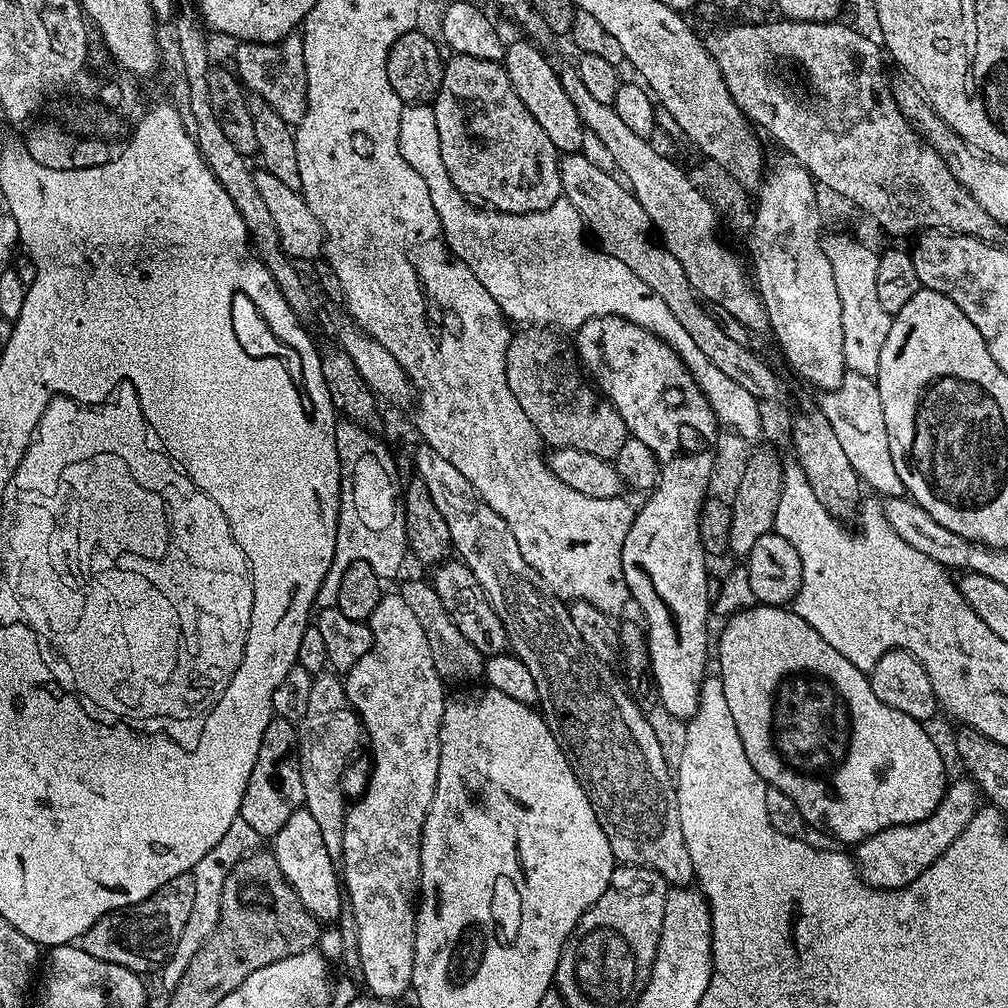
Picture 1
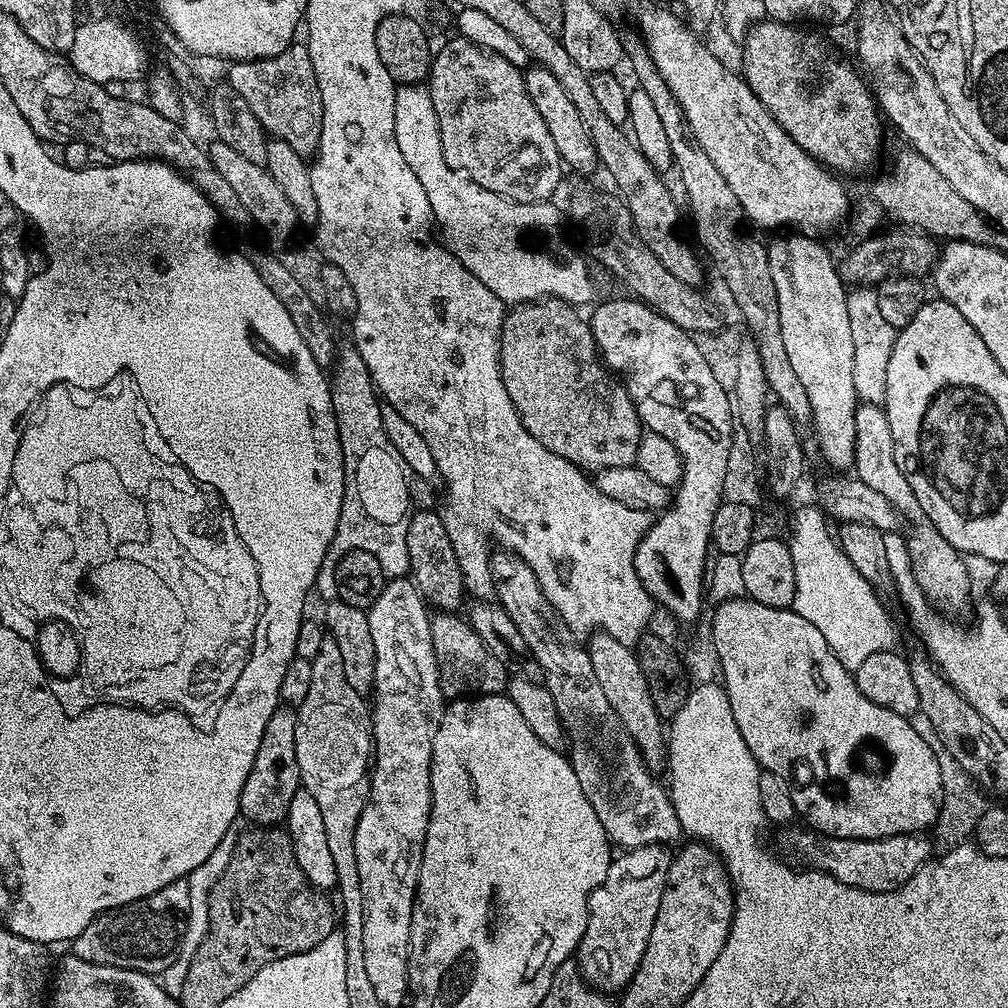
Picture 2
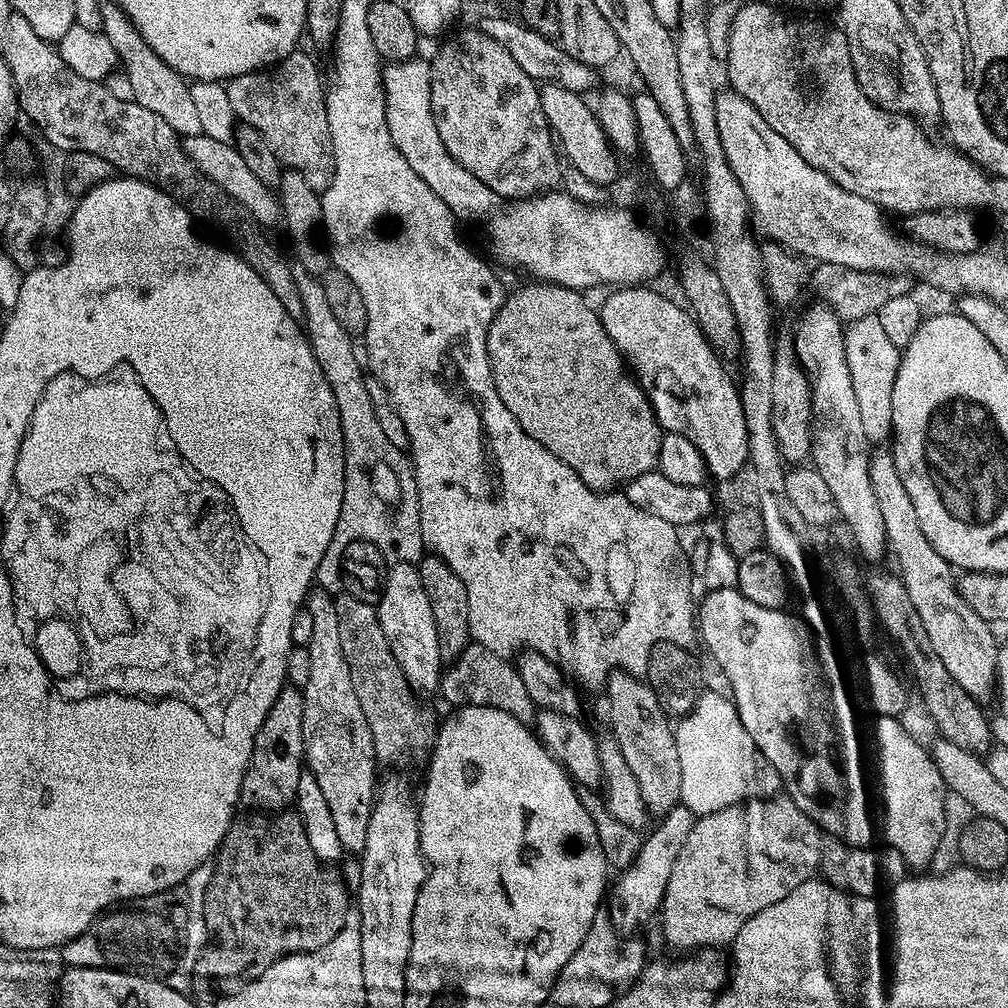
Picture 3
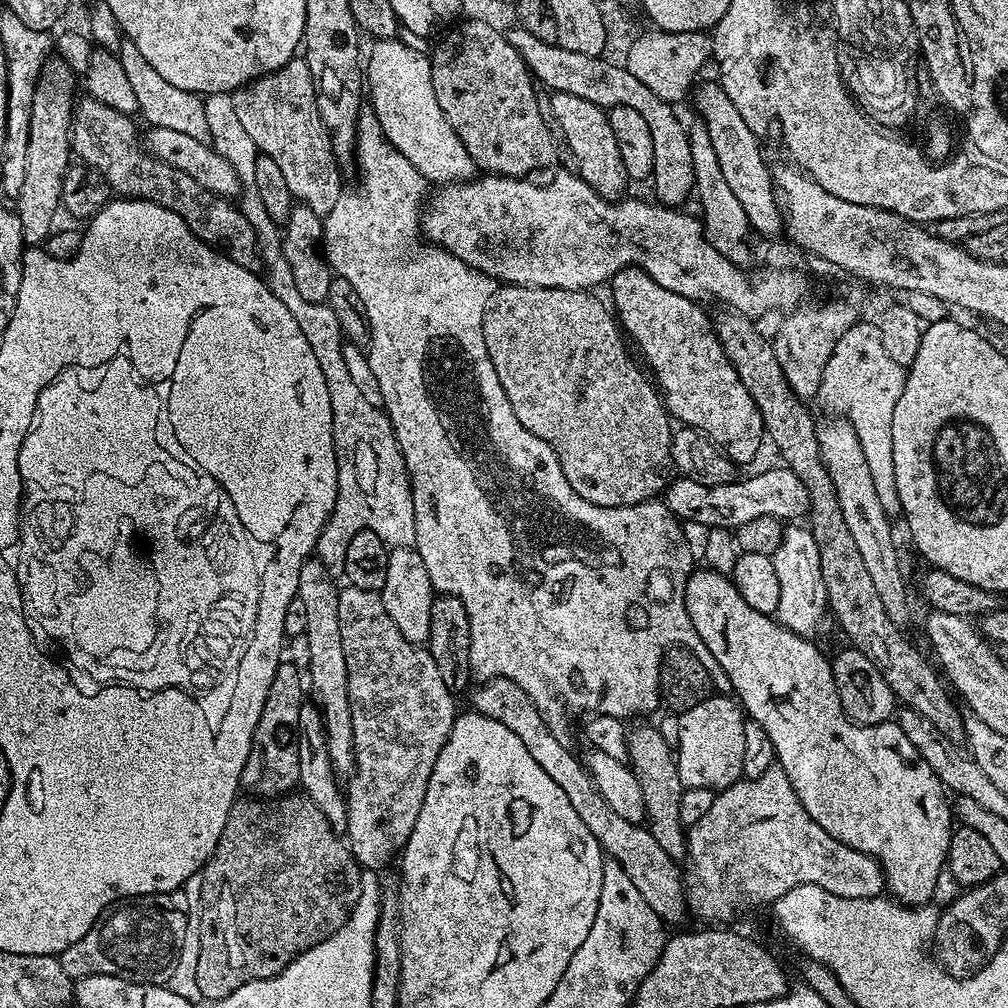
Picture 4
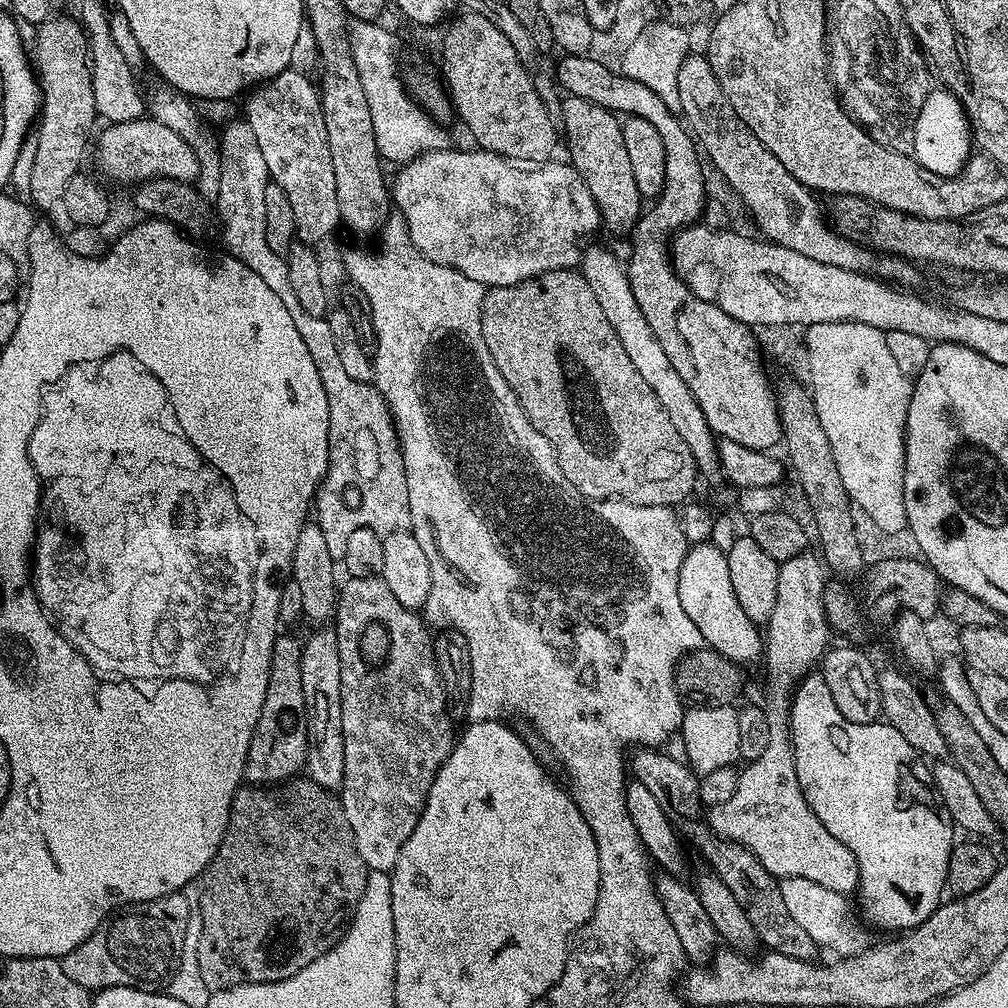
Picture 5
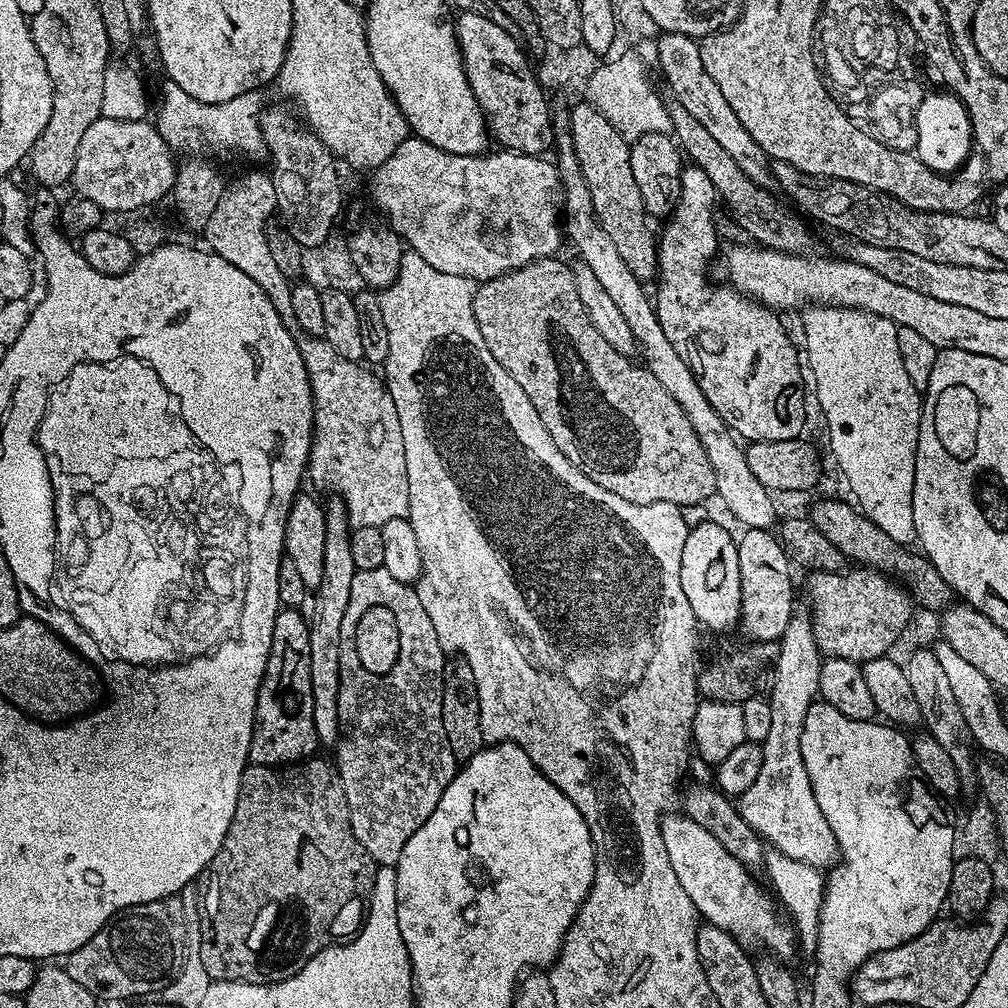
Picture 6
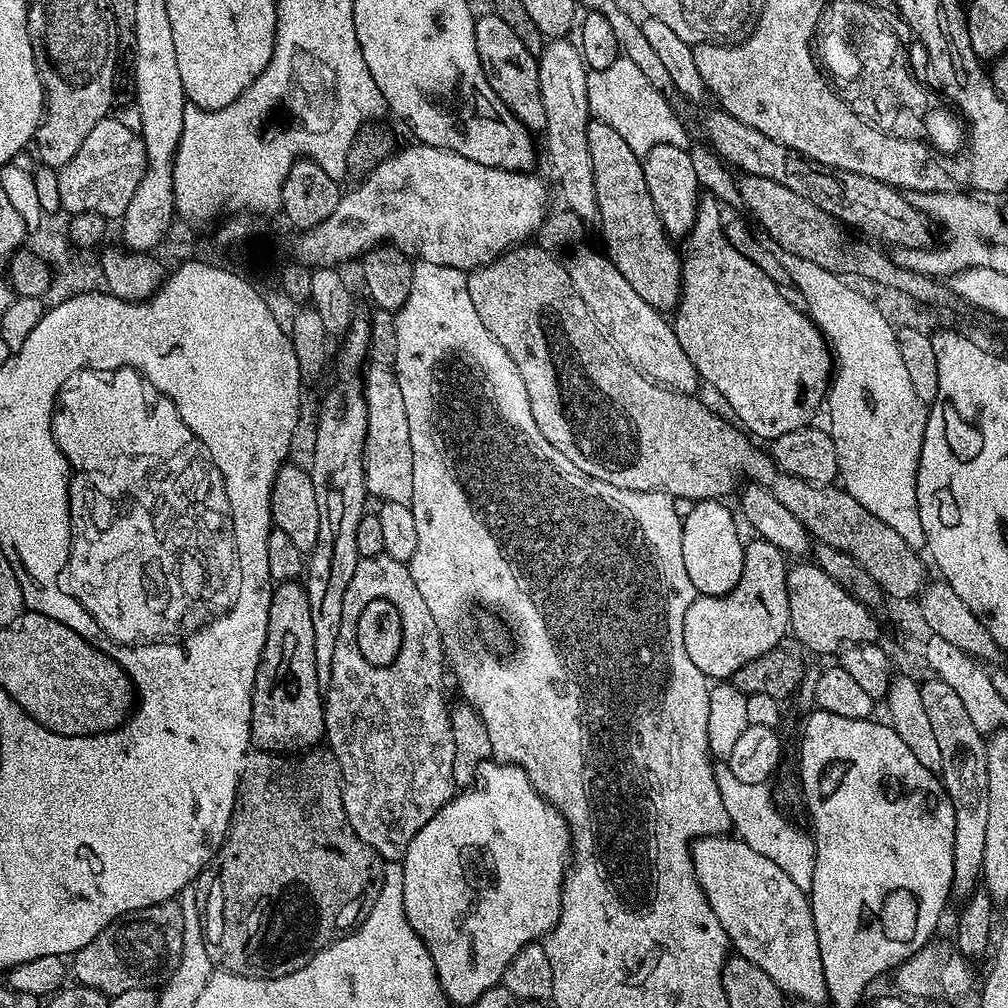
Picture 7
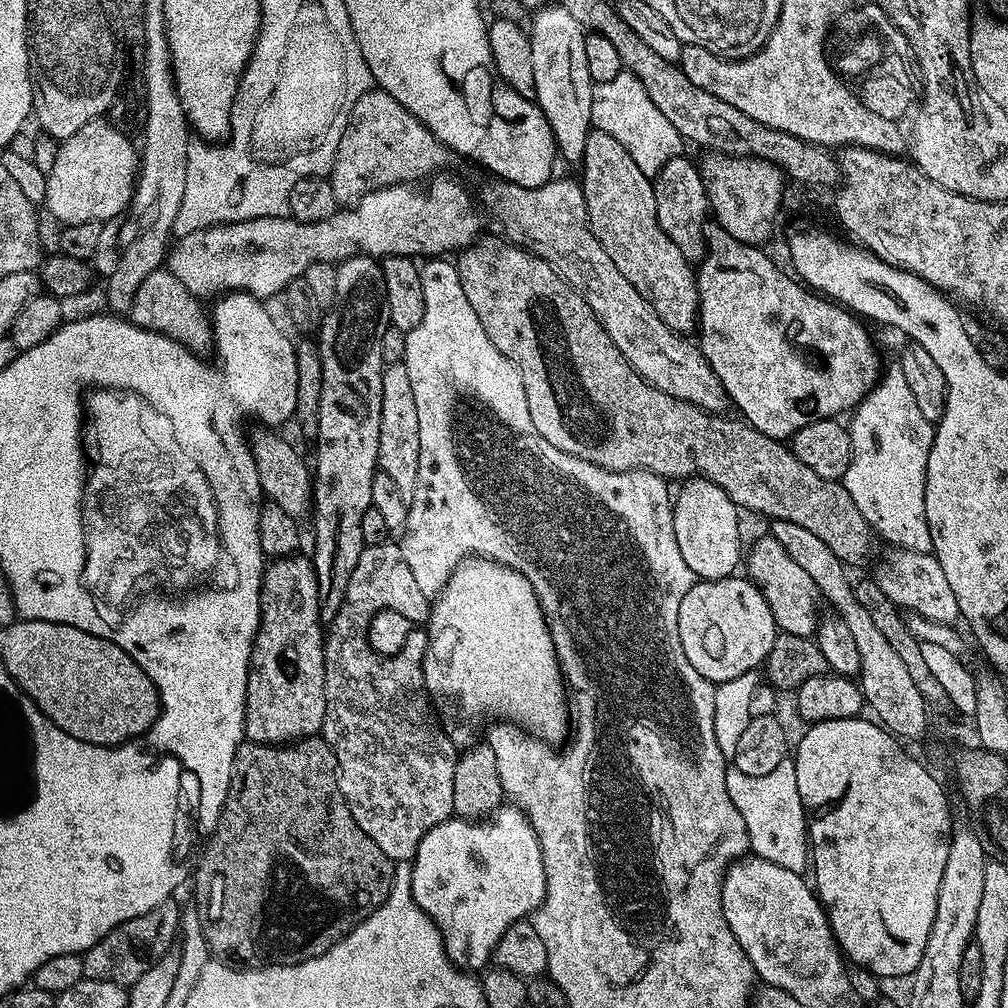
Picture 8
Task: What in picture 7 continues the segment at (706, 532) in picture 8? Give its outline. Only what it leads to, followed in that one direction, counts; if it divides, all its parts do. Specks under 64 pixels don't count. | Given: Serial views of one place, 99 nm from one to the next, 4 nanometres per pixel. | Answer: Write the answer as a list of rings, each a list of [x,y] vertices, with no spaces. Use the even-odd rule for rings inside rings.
[[[702,500],[691,505],[689,512],[683,513],[684,533],[682,534],[682,562],[686,562],[686,574],[690,574],[690,582],[694,582],[697,593],[702,596],[725,596],[742,578],[744,565],[745,541],[736,533],[737,517],[727,508],[727,503],[720,500]]]

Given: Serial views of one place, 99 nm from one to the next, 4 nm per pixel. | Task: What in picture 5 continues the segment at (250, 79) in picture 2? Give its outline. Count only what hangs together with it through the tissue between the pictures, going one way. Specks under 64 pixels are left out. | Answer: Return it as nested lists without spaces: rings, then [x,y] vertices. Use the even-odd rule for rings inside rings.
[[[289,70],[278,74],[272,80],[263,81],[252,94],[242,116],[248,121],[250,130],[254,130],[254,135],[258,137],[258,147],[262,149],[271,183],[282,186],[282,191],[290,201],[294,210],[296,236],[309,246],[319,245],[319,240],[326,239],[335,228],[339,229],[341,222],[338,186],[334,182],[334,162],[330,158],[330,142],[326,138],[326,122],[317,85],[313,81],[311,84],[302,73]]]

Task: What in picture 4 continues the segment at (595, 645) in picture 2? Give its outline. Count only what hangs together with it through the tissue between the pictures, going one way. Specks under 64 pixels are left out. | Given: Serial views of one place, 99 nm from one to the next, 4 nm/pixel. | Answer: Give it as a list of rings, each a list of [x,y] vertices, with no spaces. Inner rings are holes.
[[[648,722],[639,723],[642,725],[629,729],[628,762],[642,788],[645,827],[654,835],[658,846],[678,864],[688,853],[686,826],[681,822],[681,794],[684,787],[671,745],[667,744],[658,729],[644,723]]]

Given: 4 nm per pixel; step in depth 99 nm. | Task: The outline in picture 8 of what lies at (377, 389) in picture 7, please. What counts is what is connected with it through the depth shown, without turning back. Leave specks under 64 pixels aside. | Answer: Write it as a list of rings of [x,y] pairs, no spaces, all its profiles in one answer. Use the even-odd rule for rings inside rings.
[[[403,362],[390,364],[385,367],[382,374],[382,414],[380,415],[380,441],[378,454],[380,462],[379,471],[386,473],[398,486],[398,490],[411,494],[418,478],[418,406],[414,406],[414,390],[410,390],[410,374],[406,374]]]

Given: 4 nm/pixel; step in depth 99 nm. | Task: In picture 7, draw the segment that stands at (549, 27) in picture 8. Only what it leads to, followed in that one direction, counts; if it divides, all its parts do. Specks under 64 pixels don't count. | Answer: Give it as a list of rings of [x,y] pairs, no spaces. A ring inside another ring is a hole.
[[[568,38],[549,39],[545,43],[543,54],[538,57],[538,86],[542,90],[542,106],[546,106],[546,126],[542,139],[548,147],[548,164],[560,187],[560,196],[565,202],[563,205],[581,222],[589,222],[588,220],[597,219],[598,210],[594,162],[590,162],[590,142],[586,142],[590,119],[586,98],[589,69],[584,66],[579,47],[570,41]]]

